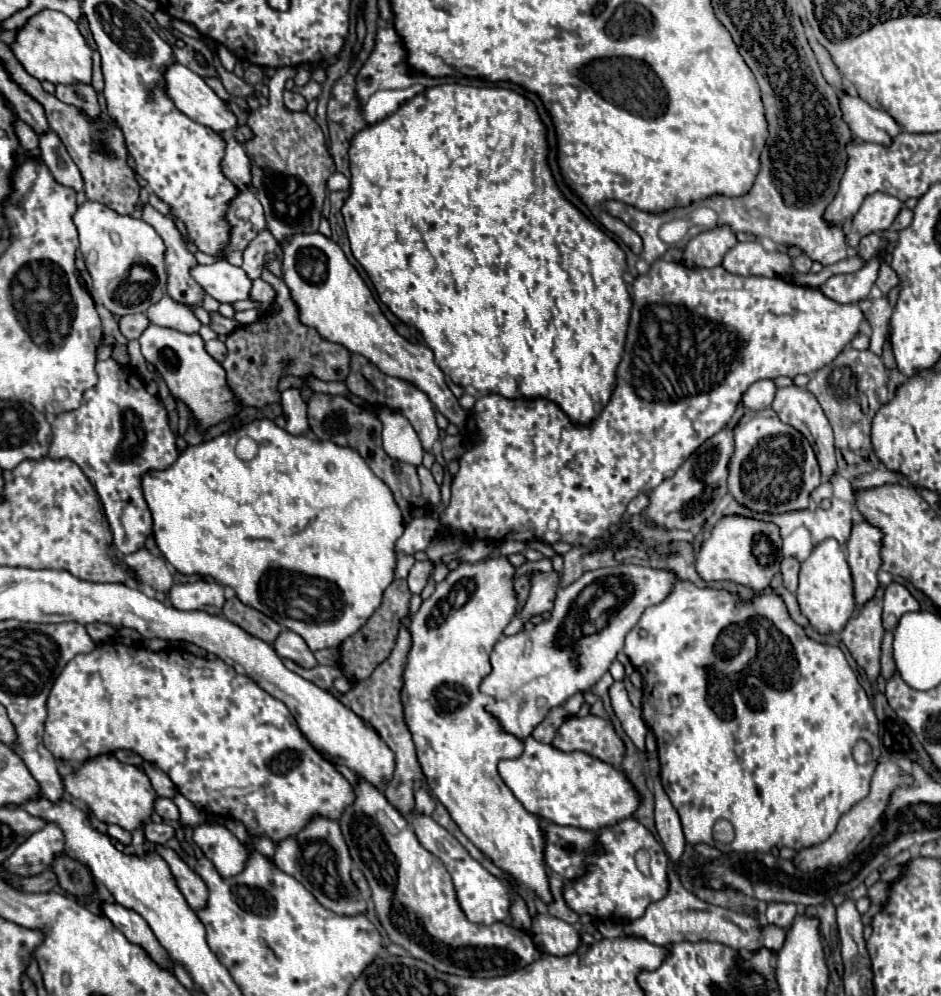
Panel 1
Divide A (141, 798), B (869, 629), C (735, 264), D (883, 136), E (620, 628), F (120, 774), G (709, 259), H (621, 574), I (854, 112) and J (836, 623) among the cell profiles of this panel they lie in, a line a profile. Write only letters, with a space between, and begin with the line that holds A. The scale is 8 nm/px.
A F
B
C
D I
E H
G
J

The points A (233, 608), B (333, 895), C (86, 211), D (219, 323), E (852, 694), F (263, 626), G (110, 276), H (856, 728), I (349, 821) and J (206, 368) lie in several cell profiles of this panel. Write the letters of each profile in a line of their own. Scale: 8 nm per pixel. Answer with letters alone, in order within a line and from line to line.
A F
B
C G
D
E H
I
J

